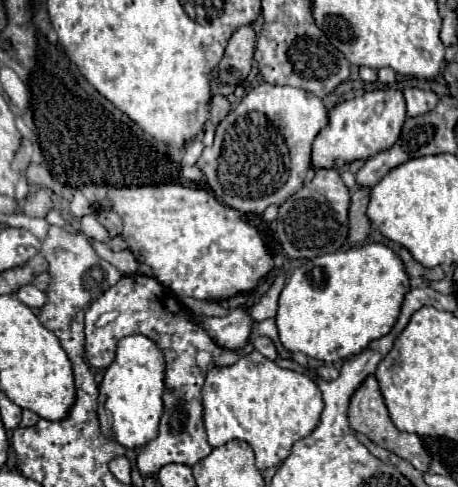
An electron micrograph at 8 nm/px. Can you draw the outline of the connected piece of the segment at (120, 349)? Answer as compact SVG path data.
M145 335L123 337L117 345L117 357L105 371L99 385L103 393L103 407L113 415L113 435L125 449L143 447L159 433L159 419L163 413L163 389L165 389L165 359L161 349Z

